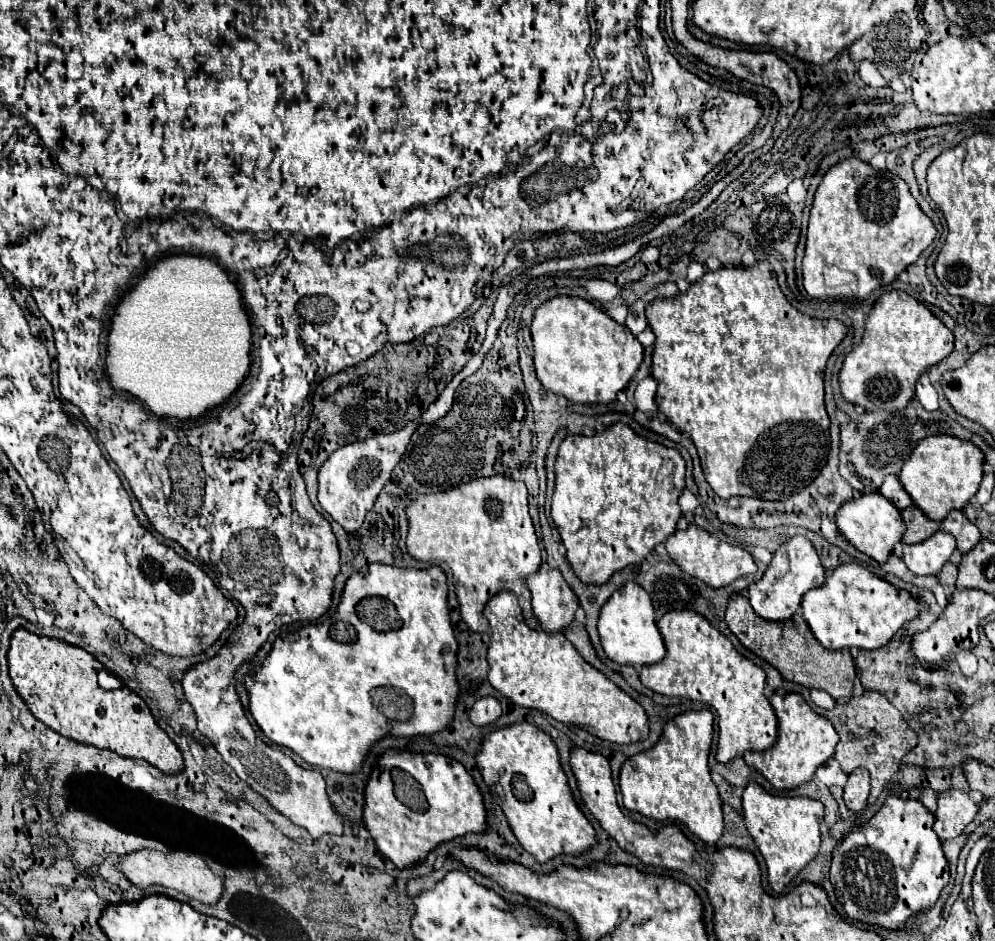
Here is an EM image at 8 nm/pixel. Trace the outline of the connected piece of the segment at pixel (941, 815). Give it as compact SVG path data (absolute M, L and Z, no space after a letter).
M948 789L938 795L938 809L934 813L934 833L946 841L958 837L968 823L972 823L978 813L978 805L970 799L966 791Z

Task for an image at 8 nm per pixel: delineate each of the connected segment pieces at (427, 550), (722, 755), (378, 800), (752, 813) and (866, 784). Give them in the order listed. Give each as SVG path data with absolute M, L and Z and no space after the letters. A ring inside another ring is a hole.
M492 475L484 479L472 479L470 483L462 483L448 491L438 491L432 495L418 495L408 507L408 537L406 547L408 553L416 561L440 561L446 563L452 569L452 575L456 579L456 593L460 601L460 615L466 621L466 625L472 631L486 631L488 621L482 615L482 609L486 601L496 595L502 589L520 589L520 607L522 615L528 623L528 627L538 627L532 605L530 605L530 593L526 587L528 575L536 573L542 559L540 559L540 547L536 541L534 525L528 515L528 491L522 481L514 481L502 475Z
M668 611L660 617L658 629L664 637L666 655L662 661L642 667L642 685L660 695L704 701L716 709L720 725L716 761L728 763L744 751L770 749L778 737L778 721L764 695L764 671L740 655L722 633L716 633L716 629L694 611Z
M390 749L380 757L378 765L380 769L372 771L366 785L364 823L368 825L368 831L378 849L398 869L408 869L422 863L428 853L438 847L438 843L464 837L466 833L486 831L486 807L482 793L462 763L436 753L406 753ZM392 769L408 771L422 785L430 803L430 809L426 813L414 813L394 797L390 777Z
M750 781L742 795L742 813L748 833L754 837L760 853L766 859L768 881L772 887L790 883L804 865L808 865L820 849L820 823L824 819L824 805L808 797L776 797L764 791L756 781Z
M854 769L844 785L844 803L852 813L862 813L870 793L870 777L866 769Z

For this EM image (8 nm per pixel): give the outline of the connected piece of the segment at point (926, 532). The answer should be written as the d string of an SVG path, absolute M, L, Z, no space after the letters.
M908 507L908 509L900 511L900 515L906 523L906 531L902 533L902 543L914 545L914 543L920 543L920 541L932 537L938 531L940 523L928 519L918 507Z

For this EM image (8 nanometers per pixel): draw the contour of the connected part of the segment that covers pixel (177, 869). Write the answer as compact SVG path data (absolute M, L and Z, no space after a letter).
M140 849L136 853L130 853L128 857L120 857L118 869L134 885L138 885L142 889L148 889L152 885L170 887L170 889L176 889L176 891L188 895L190 899L204 903L204 905L216 905L224 893L222 879L210 871L210 867L206 865L206 861L200 855L188 853L188 851L162 853L162 851L154 851L154 849Z

